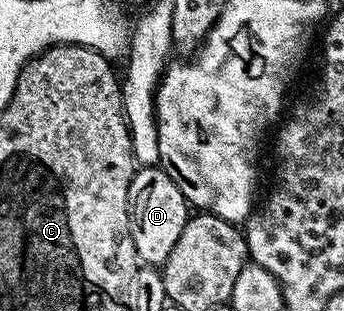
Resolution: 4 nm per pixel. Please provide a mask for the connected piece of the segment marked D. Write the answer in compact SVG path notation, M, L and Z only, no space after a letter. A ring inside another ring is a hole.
M159 165L142 166L134 172L131 189L128 190L128 205L138 260L148 266L162 266L171 255L191 213L182 191Z

